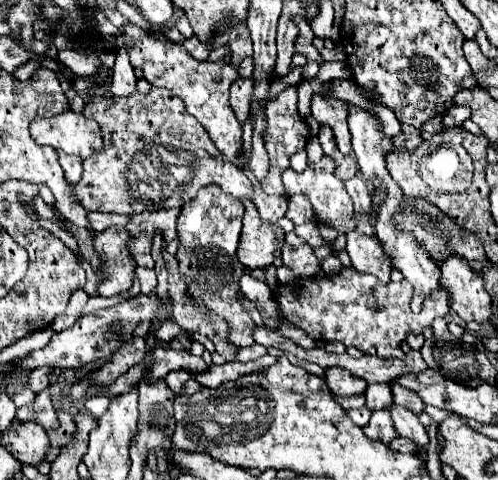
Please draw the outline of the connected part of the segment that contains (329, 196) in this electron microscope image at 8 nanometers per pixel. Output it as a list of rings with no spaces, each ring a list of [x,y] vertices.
[[[322,157],[318,163],[308,165],[302,173],[296,173],[291,167],[284,171],[284,185],[290,195],[294,193],[306,193],[312,201],[312,207],[316,211],[316,219],[322,225],[334,227],[338,233],[348,233],[354,229],[354,209],[352,209],[352,199],[344,189],[344,183],[336,179],[334,174],[334,161],[330,157]]]

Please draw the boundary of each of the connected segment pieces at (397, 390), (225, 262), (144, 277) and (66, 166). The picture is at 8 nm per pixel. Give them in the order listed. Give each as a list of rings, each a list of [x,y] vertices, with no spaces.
[[[392,385],[392,395],[394,395],[394,403],[396,405],[402,405],[406,409],[410,409],[412,413],[420,415],[422,409],[424,409],[424,401],[410,389],[402,387],[402,385]]]
[[[216,185],[202,187],[196,195],[196,199],[182,205],[178,215],[178,265],[182,279],[188,285],[188,297],[192,305],[198,305],[198,309],[212,311],[214,315],[222,317],[230,325],[230,343],[236,347],[250,347],[254,345],[252,331],[256,323],[248,315],[248,311],[240,303],[240,279],[246,271],[246,267],[238,261],[236,249],[242,229],[242,215],[244,205],[236,197],[230,197],[222,193]]]
[[[138,267],[136,269],[136,277],[140,281],[142,293],[152,293],[154,291],[154,287],[156,287],[156,273],[154,273],[154,269],[142,269],[142,267]]]
[[[58,153],[58,155],[60,155],[60,165],[64,169],[66,181],[70,181],[70,185],[78,183],[82,175],[82,159],[76,155],[68,155],[68,153]]]

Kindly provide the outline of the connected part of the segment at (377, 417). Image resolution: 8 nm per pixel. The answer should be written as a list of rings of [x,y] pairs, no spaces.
[[[380,409],[374,411],[368,425],[364,427],[364,433],[374,439],[374,441],[382,441],[382,443],[390,443],[398,437],[398,433],[394,433],[394,425],[390,419],[390,411],[388,409]]]

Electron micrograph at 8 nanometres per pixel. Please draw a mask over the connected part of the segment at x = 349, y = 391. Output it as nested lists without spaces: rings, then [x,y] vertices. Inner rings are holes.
[[[332,367],[326,369],[326,383],[332,389],[332,393],[350,397],[350,395],[362,395],[366,391],[366,381],[360,377],[354,377],[350,371],[342,367]]]

